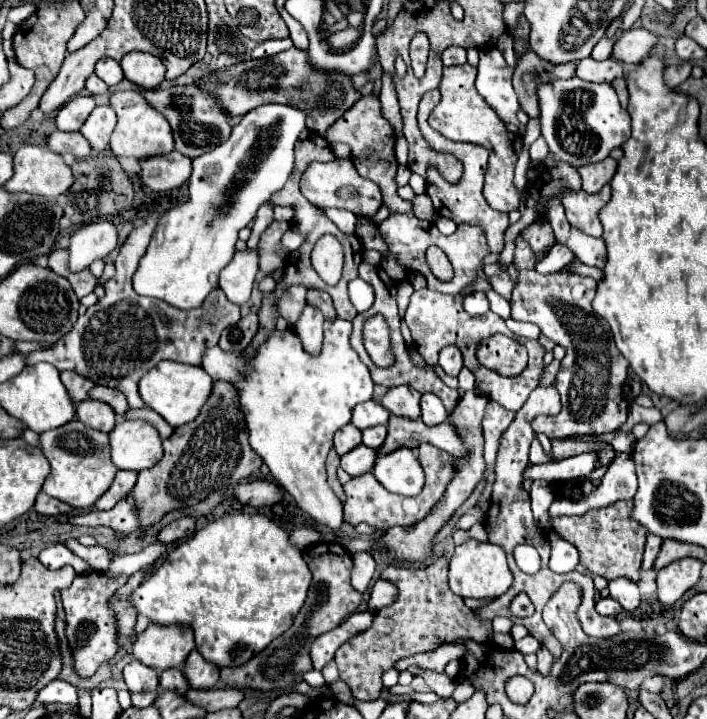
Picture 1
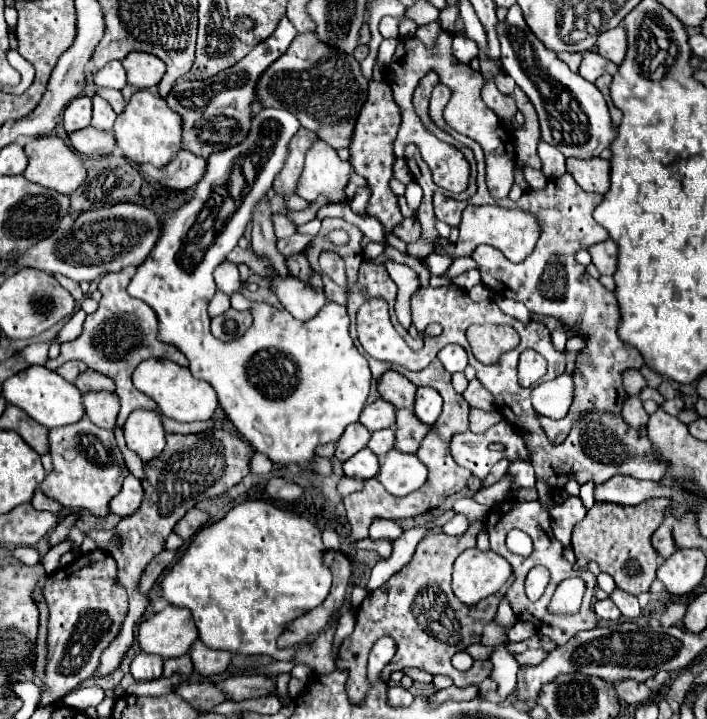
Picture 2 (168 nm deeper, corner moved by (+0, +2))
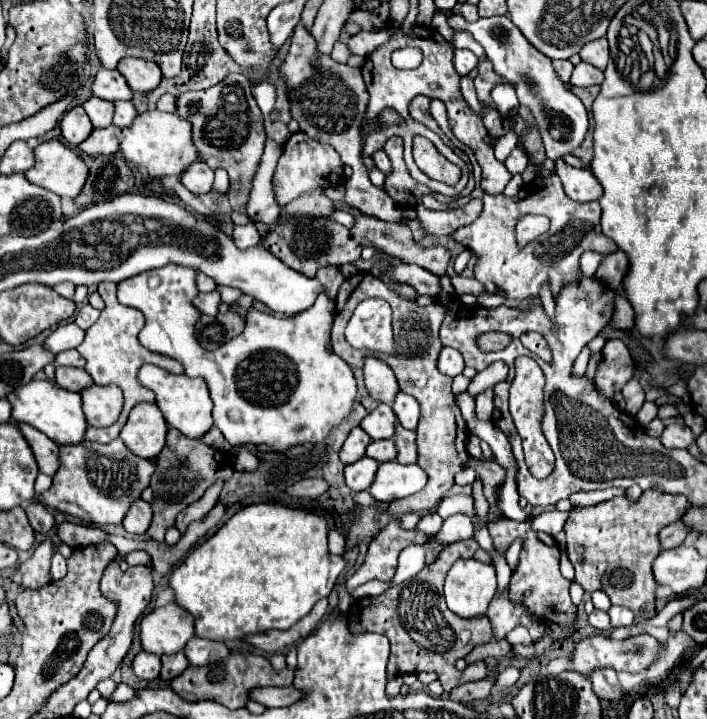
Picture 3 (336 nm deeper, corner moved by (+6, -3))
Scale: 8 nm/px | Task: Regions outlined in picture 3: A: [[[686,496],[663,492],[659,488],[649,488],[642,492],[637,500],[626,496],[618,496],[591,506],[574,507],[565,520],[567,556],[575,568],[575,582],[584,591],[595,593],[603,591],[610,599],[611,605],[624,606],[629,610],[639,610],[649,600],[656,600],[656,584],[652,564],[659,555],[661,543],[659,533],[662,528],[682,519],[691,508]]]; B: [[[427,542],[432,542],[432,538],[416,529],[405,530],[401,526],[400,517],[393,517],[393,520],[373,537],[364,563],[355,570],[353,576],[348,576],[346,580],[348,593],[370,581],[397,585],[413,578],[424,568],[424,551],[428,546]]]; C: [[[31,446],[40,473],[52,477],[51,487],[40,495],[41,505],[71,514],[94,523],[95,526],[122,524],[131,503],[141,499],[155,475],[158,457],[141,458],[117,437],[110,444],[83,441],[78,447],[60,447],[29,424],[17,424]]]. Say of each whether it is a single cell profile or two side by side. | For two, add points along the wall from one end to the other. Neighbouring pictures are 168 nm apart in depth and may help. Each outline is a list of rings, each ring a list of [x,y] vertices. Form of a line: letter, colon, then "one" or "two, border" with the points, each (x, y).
A: one
B: two, border (424, 547), (415, 544), (407, 545), (398, 554), (397, 566), (391, 583)
C: two, border (60, 447), (58, 470), (51, 476)

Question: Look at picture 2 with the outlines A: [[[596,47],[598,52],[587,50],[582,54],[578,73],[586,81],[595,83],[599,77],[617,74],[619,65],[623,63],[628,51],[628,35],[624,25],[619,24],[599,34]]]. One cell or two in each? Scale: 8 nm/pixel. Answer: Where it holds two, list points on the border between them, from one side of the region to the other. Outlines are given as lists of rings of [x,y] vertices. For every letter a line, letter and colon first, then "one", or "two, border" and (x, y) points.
A: two, border (597, 52), (612, 60), (618, 66)

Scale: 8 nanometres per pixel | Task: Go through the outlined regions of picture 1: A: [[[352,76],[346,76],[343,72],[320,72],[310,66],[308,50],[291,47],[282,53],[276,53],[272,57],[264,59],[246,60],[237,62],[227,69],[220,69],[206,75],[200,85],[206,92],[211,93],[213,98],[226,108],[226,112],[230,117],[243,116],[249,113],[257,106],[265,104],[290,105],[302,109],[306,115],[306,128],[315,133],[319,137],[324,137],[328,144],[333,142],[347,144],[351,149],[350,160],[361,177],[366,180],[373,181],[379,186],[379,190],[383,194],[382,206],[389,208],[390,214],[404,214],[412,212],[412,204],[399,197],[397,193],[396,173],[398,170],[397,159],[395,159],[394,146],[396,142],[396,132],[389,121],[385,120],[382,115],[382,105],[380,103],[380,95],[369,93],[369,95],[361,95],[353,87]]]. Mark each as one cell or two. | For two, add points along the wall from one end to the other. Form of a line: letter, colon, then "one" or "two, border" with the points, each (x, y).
A: two, border (362, 96), (326, 131), (326, 137)

